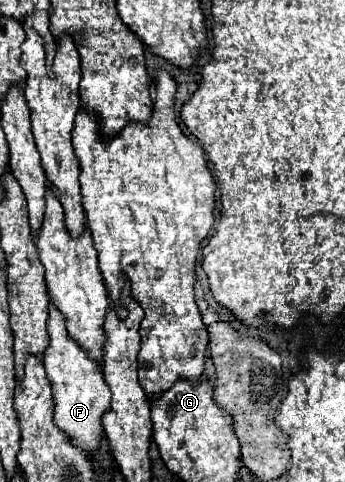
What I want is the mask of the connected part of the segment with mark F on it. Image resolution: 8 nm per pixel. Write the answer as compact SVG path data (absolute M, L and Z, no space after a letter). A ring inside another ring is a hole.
M49 302L49 320L47 320L47 334L49 346L43 356L47 378L51 380L53 398L55 398L55 424L89 456L99 448L99 438L103 434L101 416L109 410L111 392L103 378L103 370L99 362L93 360L87 350L79 348L75 340L69 340L65 316L57 312L55 304Z

